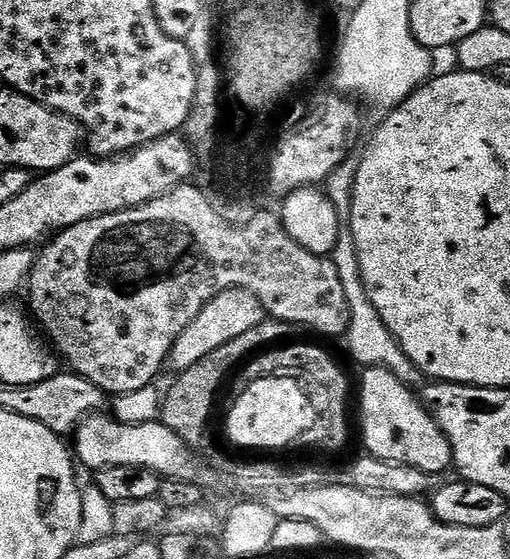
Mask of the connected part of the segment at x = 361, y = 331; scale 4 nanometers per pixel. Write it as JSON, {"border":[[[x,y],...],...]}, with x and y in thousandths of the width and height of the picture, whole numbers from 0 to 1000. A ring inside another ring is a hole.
{"border":[[[669,404],[661,438],[647,454],[647,462],[651,472],[663,481],[663,496],[671,496],[671,517],[678,517],[678,538],[686,553],[686,581],[678,594],[684,631],[706,648],[708,658],[765,660],[765,667],[773,667],[773,674],[780,674],[780,682],[788,682],[798,692],[822,694],[833,683],[833,671],[820,660],[820,653],[812,653],[812,646],[804,646],[804,639],[796,639],[796,631],[788,631],[780,610],[765,596],[765,589],[757,589],[749,567],[741,567],[741,553],[733,553],[722,519],[714,515],[714,504],[706,501],[702,453],[694,438],[688,404]]]}

